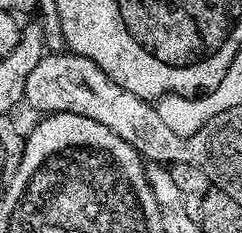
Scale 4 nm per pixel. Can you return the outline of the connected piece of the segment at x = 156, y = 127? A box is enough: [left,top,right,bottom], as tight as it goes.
[24,53,169,164]

